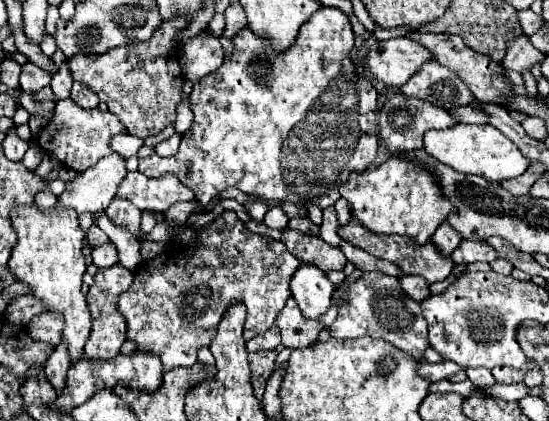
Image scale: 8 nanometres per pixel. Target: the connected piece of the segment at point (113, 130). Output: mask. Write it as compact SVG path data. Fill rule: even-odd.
M71 98L67 100L59 100L55 106L55 114L49 120L49 124L37 134L37 138L33 138L35 144L39 144L43 150L55 154L63 166L69 166L77 172L85 172L87 168L95 166L101 158L111 156L113 148L111 148L111 138L115 134L123 134L127 132L125 126L119 122L119 118L111 112L101 114L99 108L93 110L85 110L77 104L71 102Z

